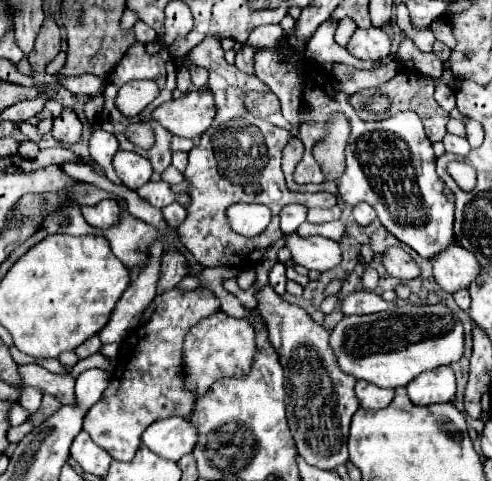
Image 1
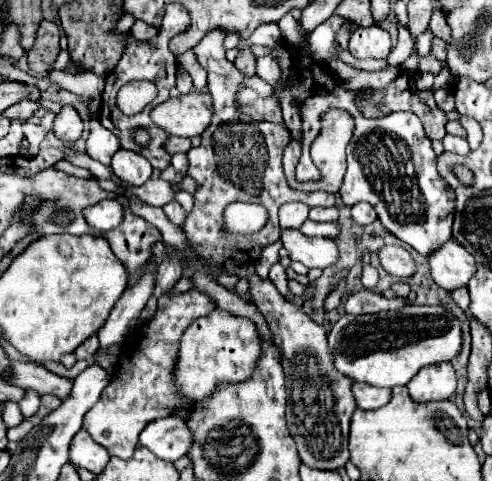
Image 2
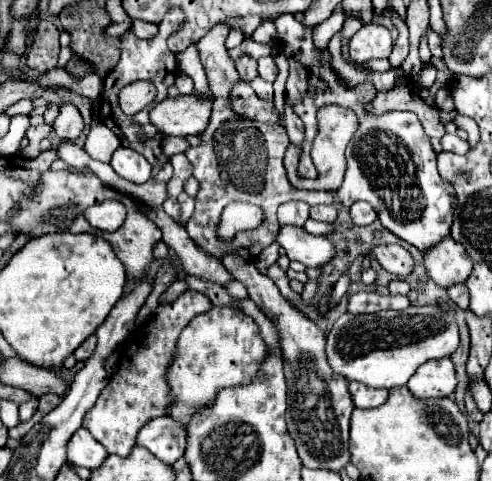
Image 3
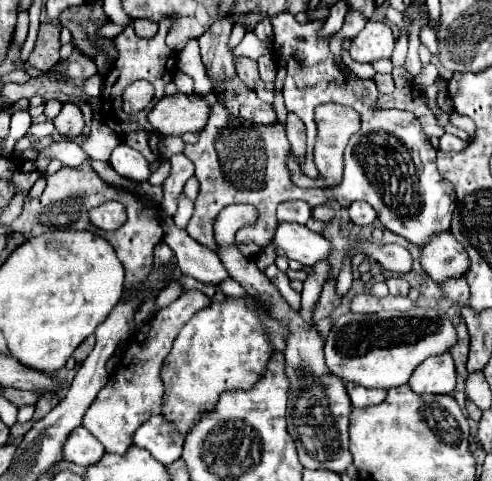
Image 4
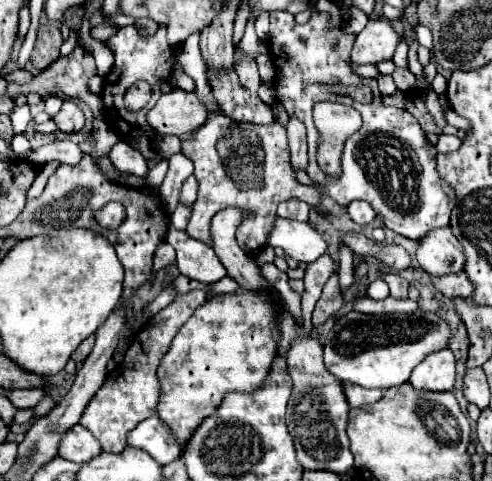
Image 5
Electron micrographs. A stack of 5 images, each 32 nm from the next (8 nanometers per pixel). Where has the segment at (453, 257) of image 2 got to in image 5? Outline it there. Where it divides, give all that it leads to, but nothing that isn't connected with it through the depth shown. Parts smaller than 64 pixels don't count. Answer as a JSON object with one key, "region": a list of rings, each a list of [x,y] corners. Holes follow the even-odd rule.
{"region":[[[450,228],[432,230],[418,242],[418,262],[430,276],[458,274],[464,270],[464,248]]]}

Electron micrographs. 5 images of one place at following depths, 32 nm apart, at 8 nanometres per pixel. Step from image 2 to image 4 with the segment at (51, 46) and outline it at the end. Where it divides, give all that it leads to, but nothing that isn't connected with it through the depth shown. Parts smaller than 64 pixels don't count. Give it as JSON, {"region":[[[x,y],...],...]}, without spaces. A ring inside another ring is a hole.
{"region":[[[40,22],[40,30],[38,30],[38,40],[36,46],[28,58],[28,64],[40,72],[50,72],[60,56],[60,28],[54,22]]]}

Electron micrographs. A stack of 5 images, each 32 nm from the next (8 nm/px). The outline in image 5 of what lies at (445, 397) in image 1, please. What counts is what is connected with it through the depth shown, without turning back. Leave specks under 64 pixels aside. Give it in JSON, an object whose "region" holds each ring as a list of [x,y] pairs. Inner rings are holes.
{"region":[[[450,348],[426,356],[408,380],[416,390],[450,392],[454,388],[454,356]]]}

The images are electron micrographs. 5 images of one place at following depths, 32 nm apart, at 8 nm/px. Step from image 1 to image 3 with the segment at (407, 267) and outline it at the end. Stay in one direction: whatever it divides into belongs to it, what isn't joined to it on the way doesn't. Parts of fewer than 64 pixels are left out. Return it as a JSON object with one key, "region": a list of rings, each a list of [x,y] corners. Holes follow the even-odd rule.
{"region":[[[390,244],[390,246],[376,246],[370,254],[374,254],[380,262],[380,266],[390,272],[396,274],[400,278],[408,276],[414,270],[414,260],[410,256],[408,250],[404,250],[398,244]]]}

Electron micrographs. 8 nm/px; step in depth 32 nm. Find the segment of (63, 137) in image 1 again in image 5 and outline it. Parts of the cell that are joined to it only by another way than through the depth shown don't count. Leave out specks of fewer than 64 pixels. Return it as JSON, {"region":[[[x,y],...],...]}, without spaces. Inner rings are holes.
{"region":[[[66,100],[62,104],[62,110],[52,120],[56,122],[56,128],[66,134],[74,134],[84,128],[84,114],[82,114],[80,106],[74,104],[72,100]]]}

